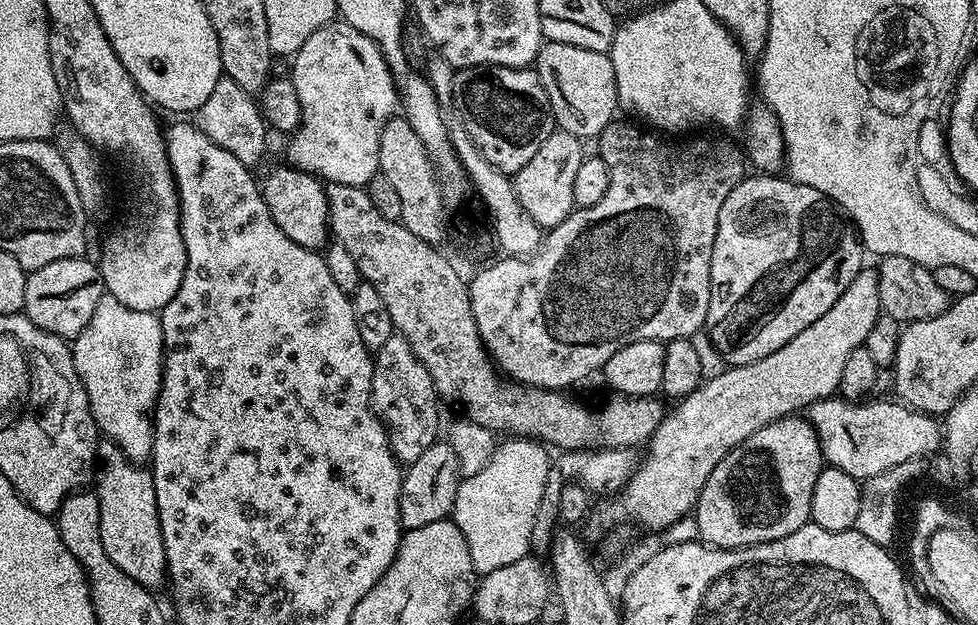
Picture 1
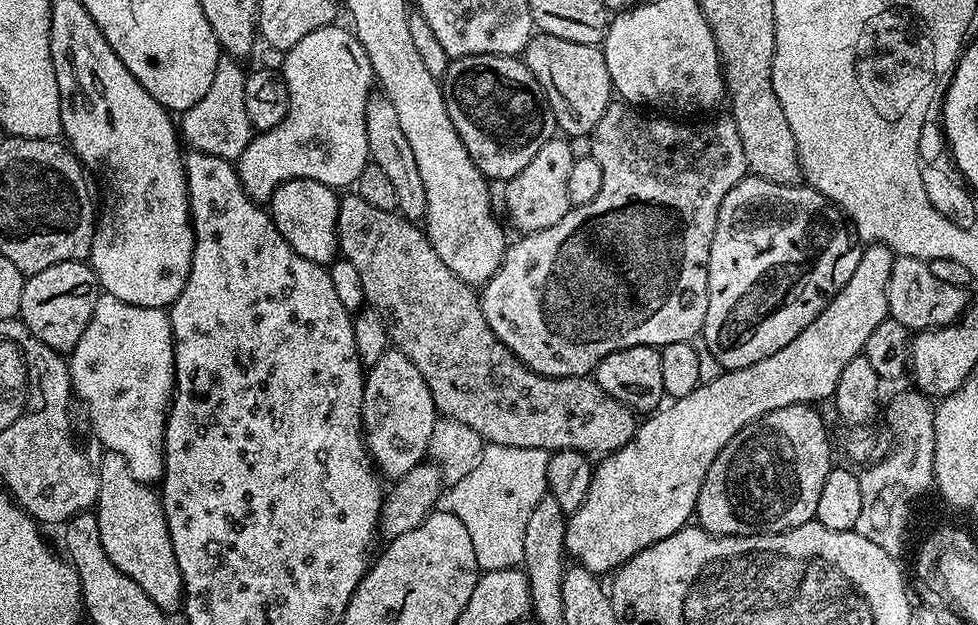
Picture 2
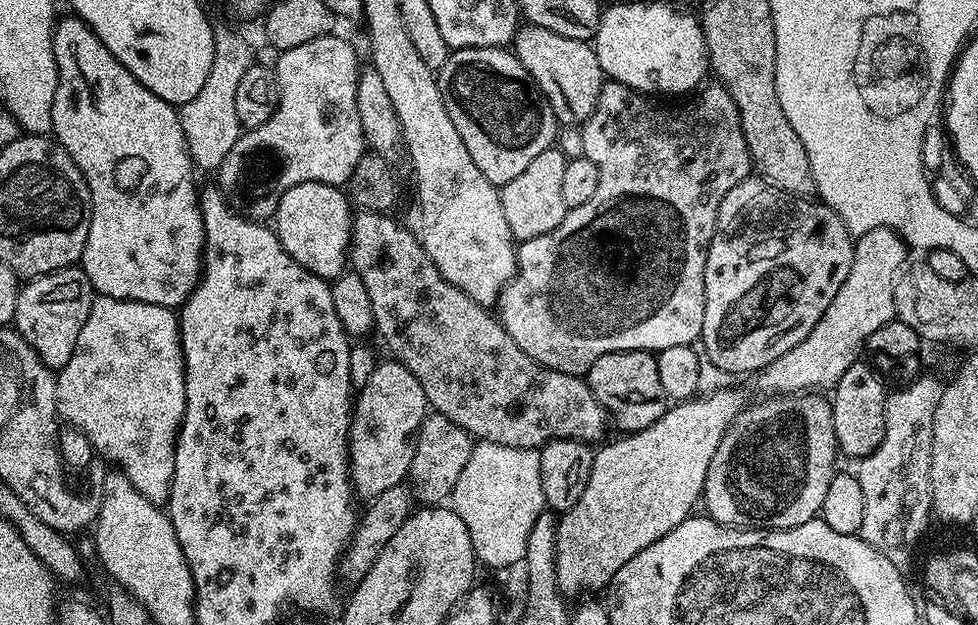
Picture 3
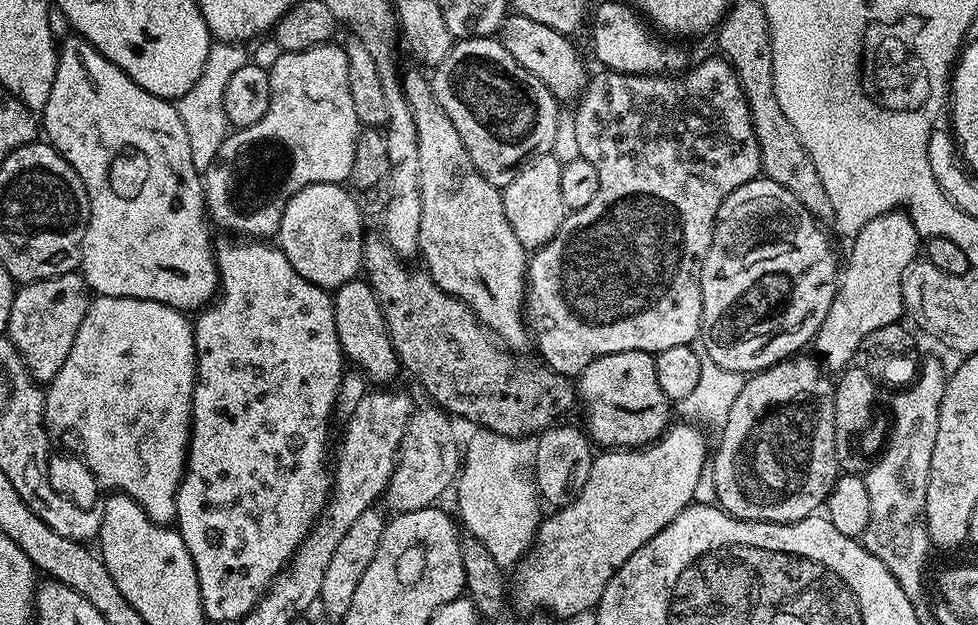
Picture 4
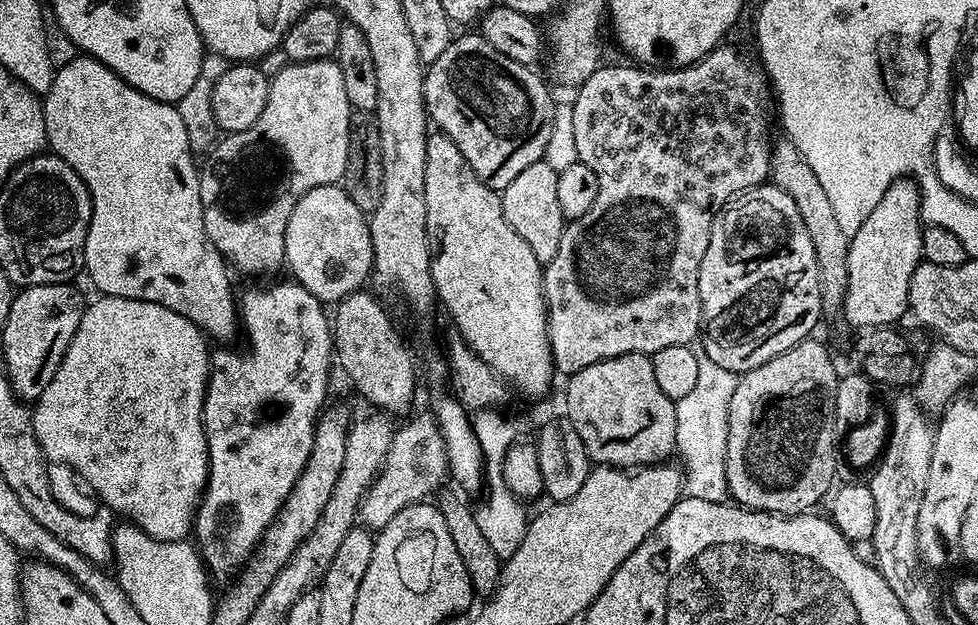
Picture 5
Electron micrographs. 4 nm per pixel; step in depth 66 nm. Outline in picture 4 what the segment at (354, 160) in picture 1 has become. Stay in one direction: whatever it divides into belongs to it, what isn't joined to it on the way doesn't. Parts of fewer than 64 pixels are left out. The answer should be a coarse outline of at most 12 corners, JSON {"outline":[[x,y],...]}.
{"outline":[[336,42],[280,52],[202,173],[217,229],[275,237],[362,131]]}

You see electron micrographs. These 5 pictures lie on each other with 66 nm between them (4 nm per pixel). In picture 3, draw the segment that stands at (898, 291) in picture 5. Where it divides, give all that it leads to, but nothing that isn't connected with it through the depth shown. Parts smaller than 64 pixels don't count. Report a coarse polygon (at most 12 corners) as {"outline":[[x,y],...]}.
{"outline":[[895,228],[855,237],[850,274],[761,393],[835,388],[897,319],[910,249]]}

